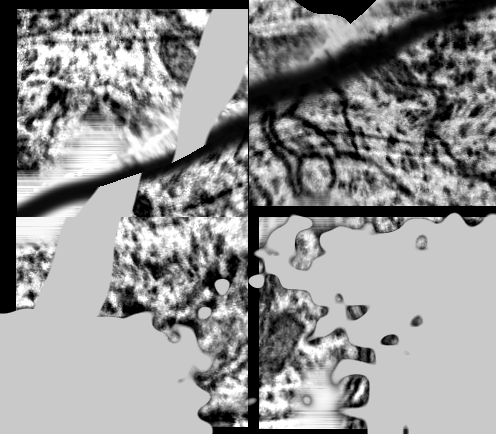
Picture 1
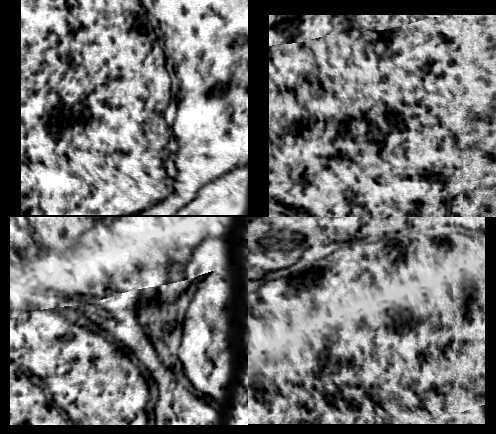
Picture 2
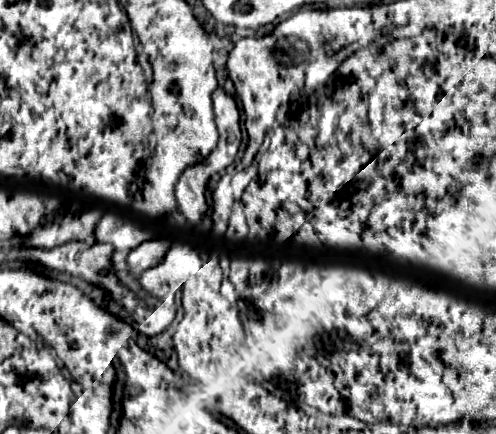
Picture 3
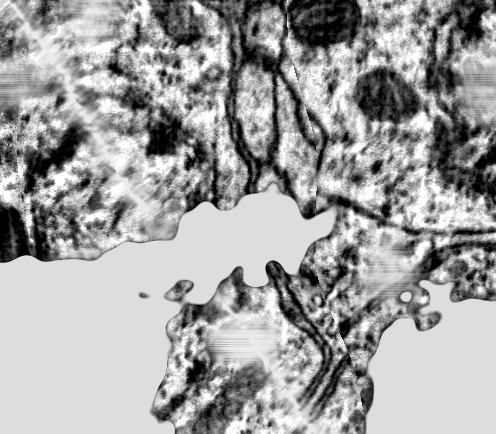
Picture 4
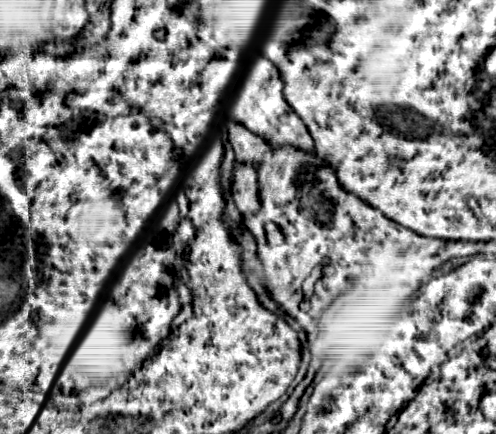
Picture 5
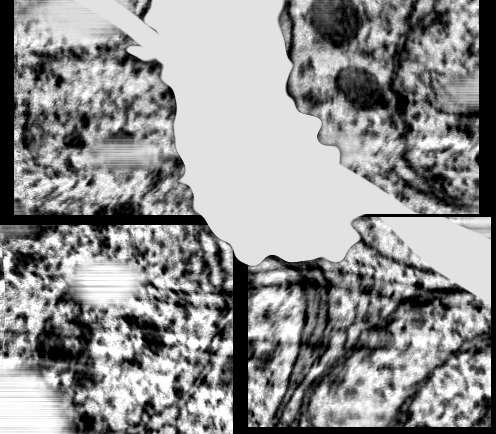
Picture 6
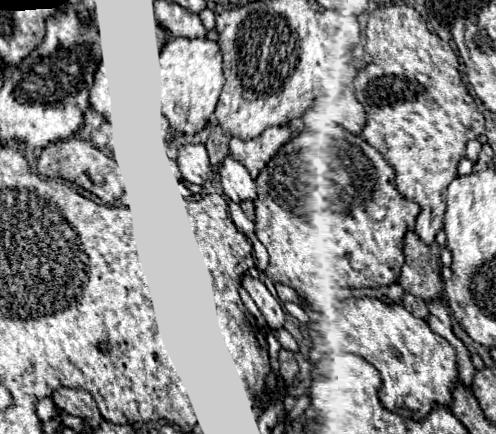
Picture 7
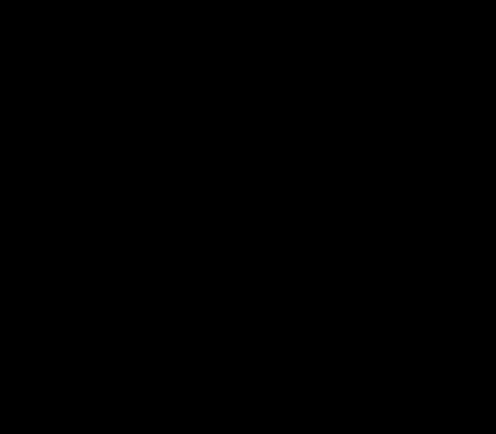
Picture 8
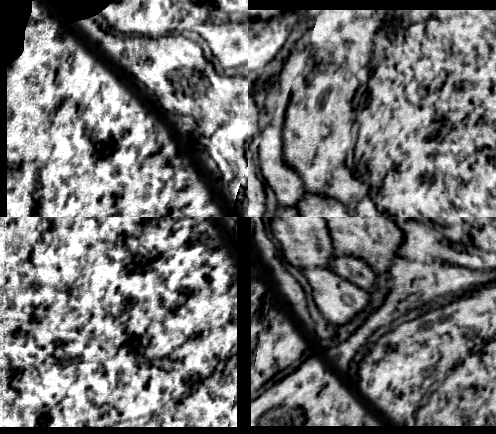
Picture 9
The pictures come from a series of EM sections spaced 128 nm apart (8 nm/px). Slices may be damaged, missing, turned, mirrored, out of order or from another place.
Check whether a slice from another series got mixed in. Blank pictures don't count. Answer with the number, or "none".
7

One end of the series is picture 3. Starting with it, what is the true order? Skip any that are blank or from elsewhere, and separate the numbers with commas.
3, 9, 2, 6, 1, 4, 5

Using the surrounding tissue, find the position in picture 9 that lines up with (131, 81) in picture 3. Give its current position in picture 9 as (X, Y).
(370, 80)

